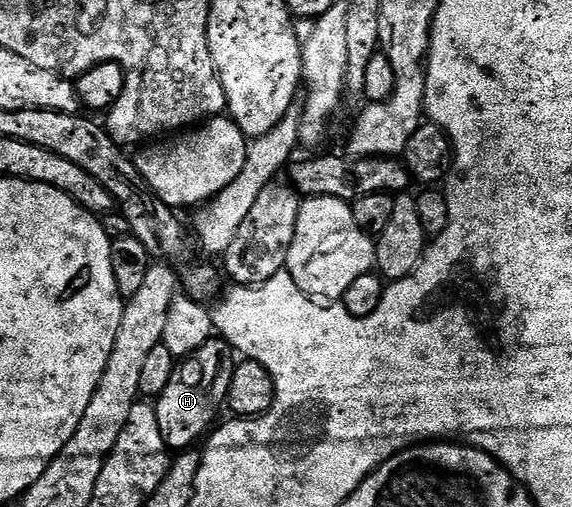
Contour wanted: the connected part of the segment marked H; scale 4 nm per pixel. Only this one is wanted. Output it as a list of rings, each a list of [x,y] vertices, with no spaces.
[[[215,338],[204,342],[200,350],[177,361],[172,379],[164,394],[156,397],[154,409],[156,422],[160,422],[160,434],[164,434],[166,447],[171,450],[190,450],[215,427],[214,419],[226,404],[228,386],[232,386],[232,374],[236,353],[227,340]]]

